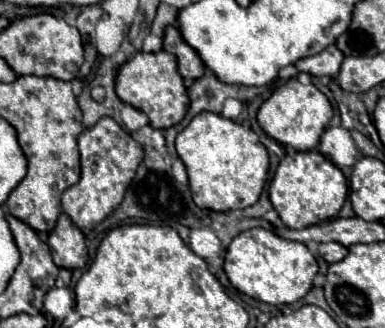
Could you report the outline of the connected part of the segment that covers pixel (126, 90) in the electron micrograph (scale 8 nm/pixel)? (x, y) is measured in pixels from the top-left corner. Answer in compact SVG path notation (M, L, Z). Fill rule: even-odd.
M140 51L126 63L122 63L116 75L116 95L120 97L122 103L128 103L146 113L154 129L168 129L180 123L188 109L188 95L184 81L176 69L176 57L164 51L158 53Z

